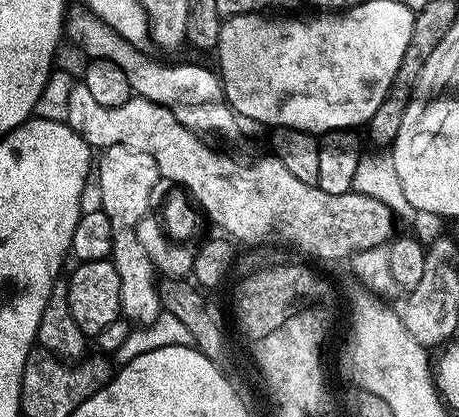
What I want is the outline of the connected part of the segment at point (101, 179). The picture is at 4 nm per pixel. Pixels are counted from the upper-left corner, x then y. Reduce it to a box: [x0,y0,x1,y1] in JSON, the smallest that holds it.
[95,145,163,325]

